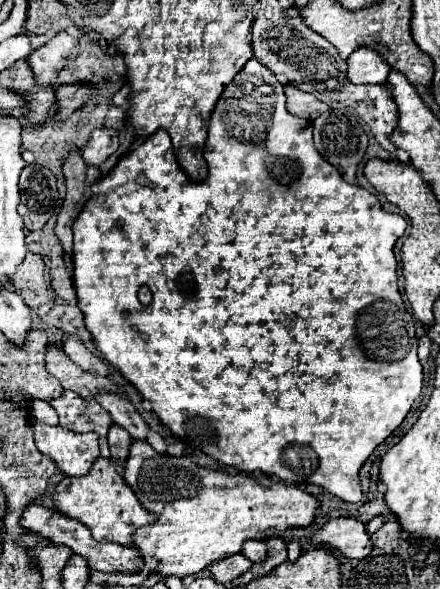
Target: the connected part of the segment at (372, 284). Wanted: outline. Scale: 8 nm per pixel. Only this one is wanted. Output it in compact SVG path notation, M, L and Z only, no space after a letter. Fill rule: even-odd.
M250 59L220 95L210 115L205 144L202 153L208 163L208 177L200 183L188 181L174 157L170 135L166 135L164 129L158 129L136 149L122 155L116 167L90 187L92 196L72 225L72 281L86 329L90 331L96 349L104 355L104 361L116 367L124 379L128 379L142 397L152 403L152 411L184 443L214 457L222 465L236 467L238 471L262 471L292 485L312 483L324 487L342 501L358 503L362 499L358 479L360 467L404 421L422 391L422 365L416 357L418 339L414 319L406 311L398 291L396 259L392 253L396 239L406 229L406 219L398 213L386 213L374 193L358 185L348 185L340 177L338 169L322 159L312 143L310 121L288 113L282 85L276 81L274 73L256 59ZM140 285L150 287L150 305L138 301L136 293Z

